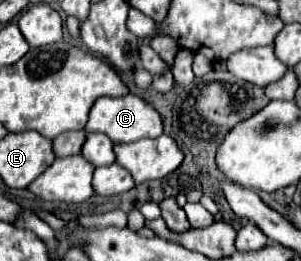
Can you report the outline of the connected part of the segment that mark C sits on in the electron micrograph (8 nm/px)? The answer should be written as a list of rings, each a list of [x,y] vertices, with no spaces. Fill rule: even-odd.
[[[127,94],[121,98],[97,98],[91,112],[89,112],[89,120],[85,126],[85,132],[101,132],[107,134],[115,144],[121,142],[137,142],[141,138],[157,138],[163,134],[163,122],[159,118],[159,114],[155,112],[153,106],[149,106],[147,102],[143,102],[141,98]]]

